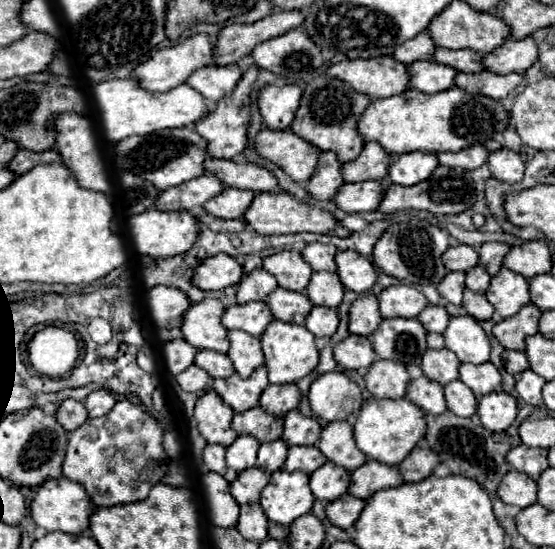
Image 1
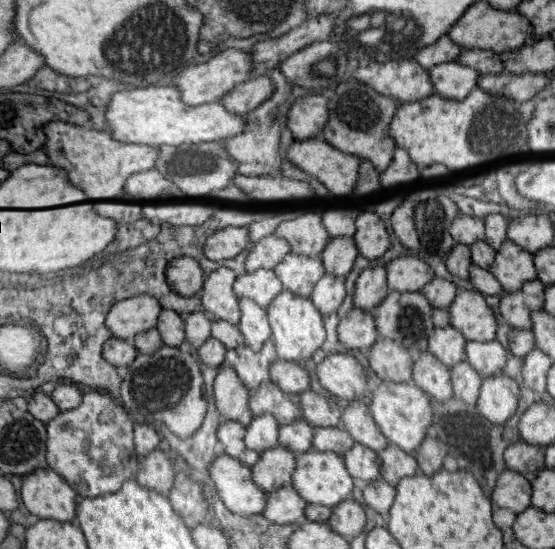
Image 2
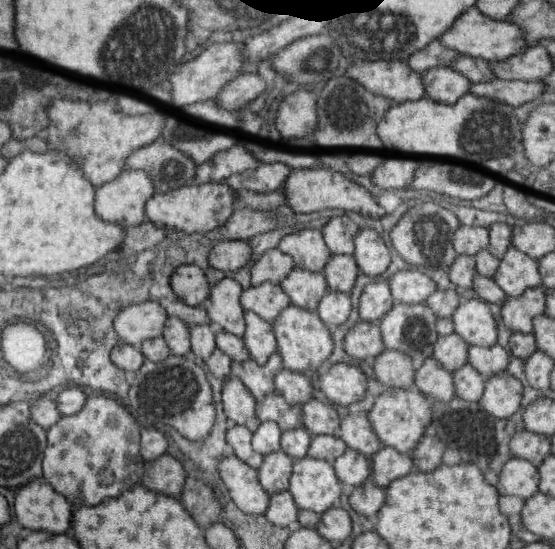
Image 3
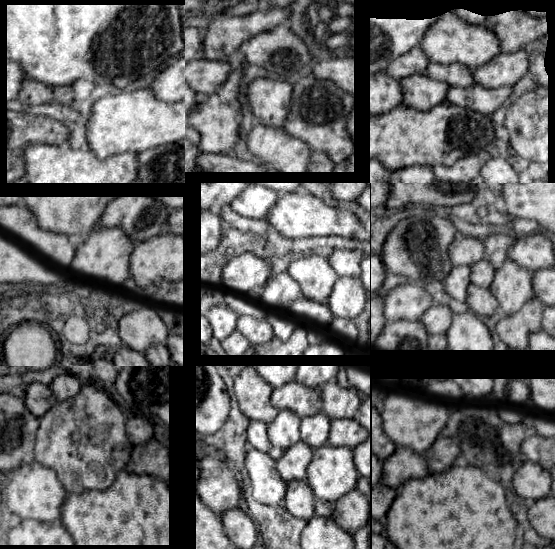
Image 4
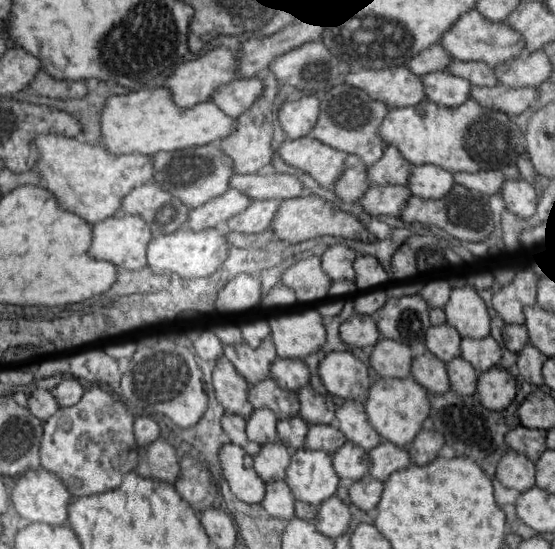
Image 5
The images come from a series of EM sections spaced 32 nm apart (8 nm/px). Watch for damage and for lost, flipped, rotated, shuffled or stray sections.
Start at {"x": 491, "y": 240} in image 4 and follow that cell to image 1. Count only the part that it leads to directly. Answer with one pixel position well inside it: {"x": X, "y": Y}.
{"x": 492, "y": 255}

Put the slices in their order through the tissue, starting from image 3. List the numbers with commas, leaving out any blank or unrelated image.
3, 2, 5, 1, 4

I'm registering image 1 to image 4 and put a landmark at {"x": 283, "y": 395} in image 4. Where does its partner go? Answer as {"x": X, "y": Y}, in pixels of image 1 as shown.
{"x": 245, "y": 420}

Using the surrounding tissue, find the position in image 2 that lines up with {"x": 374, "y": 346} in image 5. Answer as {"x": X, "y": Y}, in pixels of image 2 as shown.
{"x": 373, "y": 347}

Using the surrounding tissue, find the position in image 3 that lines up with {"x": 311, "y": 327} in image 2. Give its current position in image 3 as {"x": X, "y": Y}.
{"x": 318, "y": 340}

